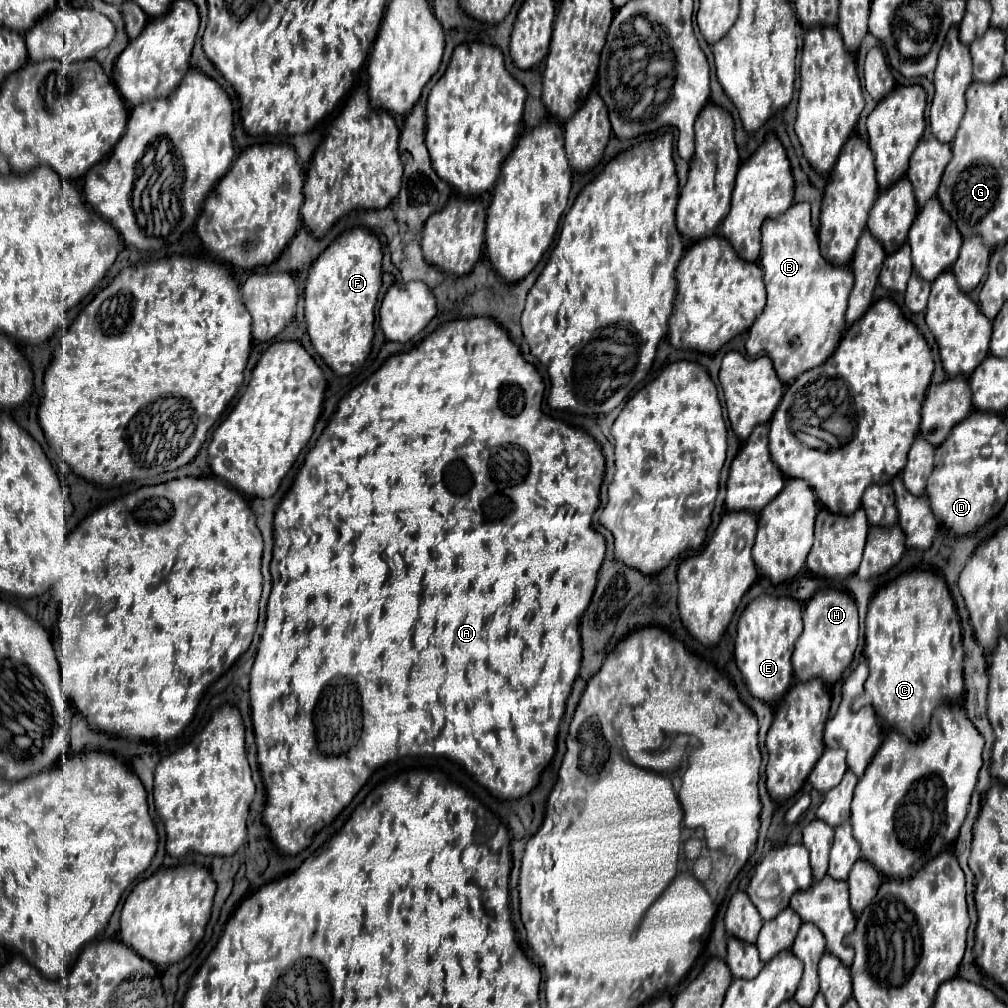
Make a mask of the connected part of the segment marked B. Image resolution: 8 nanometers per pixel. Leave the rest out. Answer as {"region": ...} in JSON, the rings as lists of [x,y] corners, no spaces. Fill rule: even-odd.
{"region":[[[807,202],[793,204],[779,218],[767,218],[761,234],[759,264],[763,266],[767,304],[749,328],[745,348],[749,356],[769,356],[779,380],[789,384],[805,370],[823,364],[835,352],[845,330],[845,310],[853,276],[851,268],[827,264],[819,254],[819,240]]]}

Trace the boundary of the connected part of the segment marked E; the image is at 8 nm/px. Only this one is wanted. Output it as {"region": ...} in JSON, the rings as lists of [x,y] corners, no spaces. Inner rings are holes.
{"region":[[[761,594],[751,600],[743,610],[737,624],[737,640],[735,640],[735,662],[743,674],[745,684],[751,694],[765,702],[777,702],[793,682],[791,654],[797,638],[803,632],[801,622],[801,604],[789,596],[777,598],[769,594]]]}

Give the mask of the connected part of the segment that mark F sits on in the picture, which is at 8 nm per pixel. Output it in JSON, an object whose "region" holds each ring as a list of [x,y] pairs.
{"region":[[[351,228],[341,232],[311,264],[307,282],[305,282],[305,322],[309,338],[317,350],[317,354],[331,366],[339,376],[351,374],[353,370],[361,368],[367,354],[371,352],[373,340],[373,320],[375,320],[375,304],[381,288],[381,262],[383,250],[381,242],[375,234],[365,228]]]}

